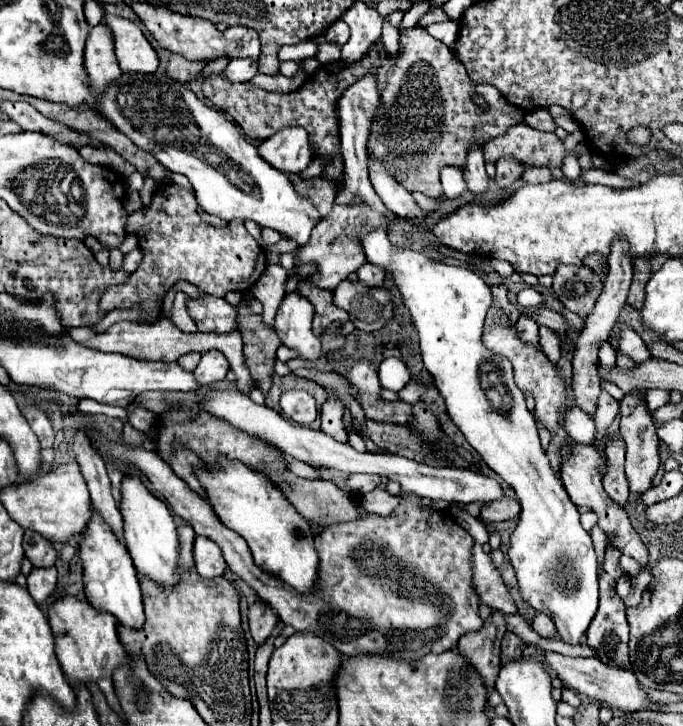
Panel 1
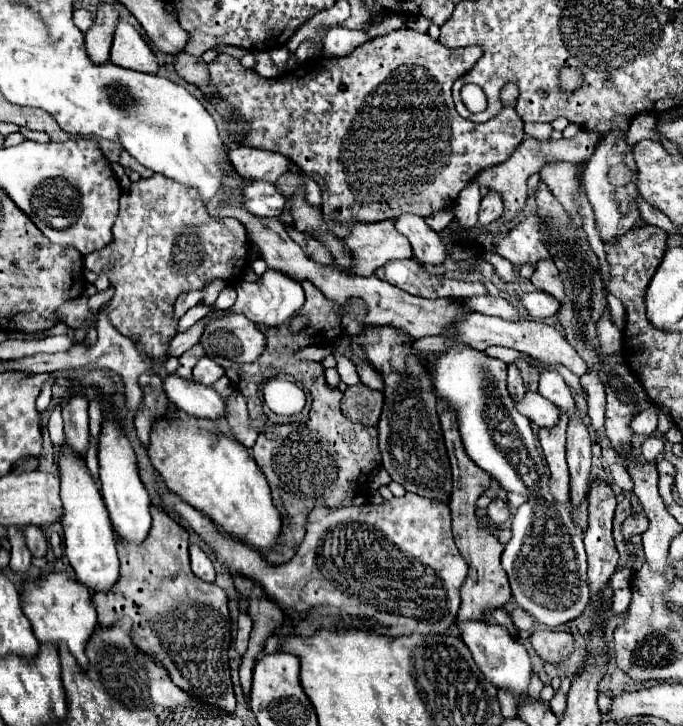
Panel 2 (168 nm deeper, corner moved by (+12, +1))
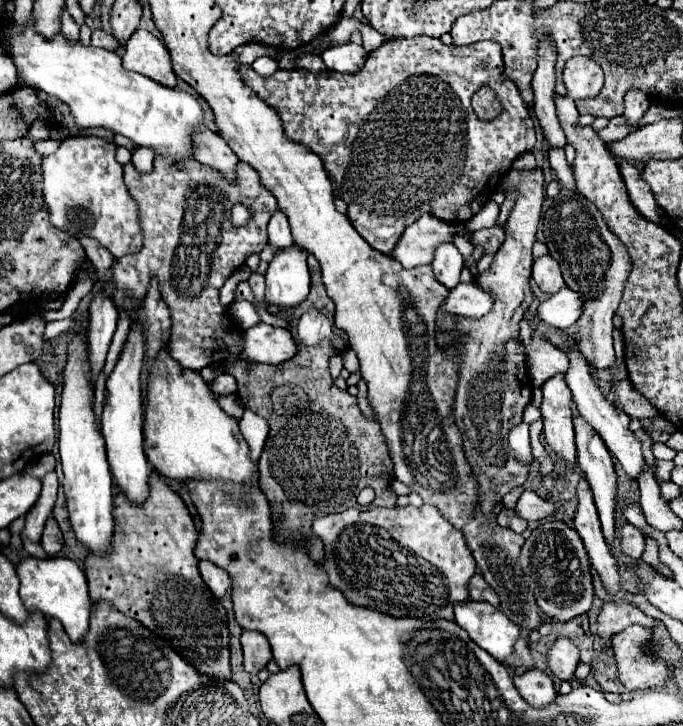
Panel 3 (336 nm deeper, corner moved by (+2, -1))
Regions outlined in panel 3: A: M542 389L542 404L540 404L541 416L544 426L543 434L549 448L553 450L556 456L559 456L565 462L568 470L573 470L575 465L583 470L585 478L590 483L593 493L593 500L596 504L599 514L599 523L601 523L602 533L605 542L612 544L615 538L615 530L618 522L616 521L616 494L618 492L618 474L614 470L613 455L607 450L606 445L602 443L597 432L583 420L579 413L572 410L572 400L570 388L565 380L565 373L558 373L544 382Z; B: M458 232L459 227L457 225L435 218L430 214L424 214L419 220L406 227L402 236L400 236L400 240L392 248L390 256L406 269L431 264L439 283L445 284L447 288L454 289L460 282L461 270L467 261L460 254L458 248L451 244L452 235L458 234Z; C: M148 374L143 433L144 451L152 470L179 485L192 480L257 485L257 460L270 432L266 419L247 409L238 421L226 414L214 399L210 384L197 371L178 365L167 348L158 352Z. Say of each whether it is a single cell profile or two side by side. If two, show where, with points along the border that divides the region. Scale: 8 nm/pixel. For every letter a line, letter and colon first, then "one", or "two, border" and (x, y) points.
A: two, border (573, 412), (572, 421), (577, 464)
B: two, border (450, 242), (442, 242), (435, 248), (431, 263)
C: two, border (237, 421), (239, 432), (249, 448), (249, 457), (256, 462)

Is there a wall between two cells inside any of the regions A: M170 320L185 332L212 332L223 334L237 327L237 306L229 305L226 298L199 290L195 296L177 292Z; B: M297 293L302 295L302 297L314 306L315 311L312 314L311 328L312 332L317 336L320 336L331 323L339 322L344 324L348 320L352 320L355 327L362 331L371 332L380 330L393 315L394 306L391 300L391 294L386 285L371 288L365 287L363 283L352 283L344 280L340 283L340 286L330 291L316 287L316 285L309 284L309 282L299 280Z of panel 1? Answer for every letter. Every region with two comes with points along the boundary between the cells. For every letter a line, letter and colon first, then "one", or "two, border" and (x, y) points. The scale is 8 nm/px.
A: two, border (187, 296), (187, 313), (198, 329)
B: two, border (333, 291), (333, 301), (347, 312), (349, 319)

